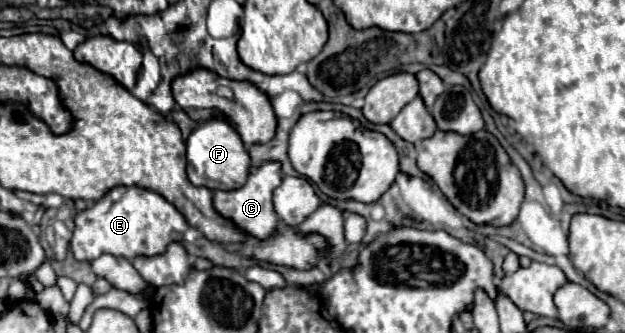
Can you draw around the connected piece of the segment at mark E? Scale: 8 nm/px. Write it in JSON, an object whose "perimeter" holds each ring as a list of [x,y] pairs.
{"perimeter":[[[114,187],[92,207],[76,215],[72,253],[78,261],[94,261],[104,253],[134,259],[138,255],[160,255],[172,241],[182,241],[188,223],[182,213],[162,195],[142,187]]]}

